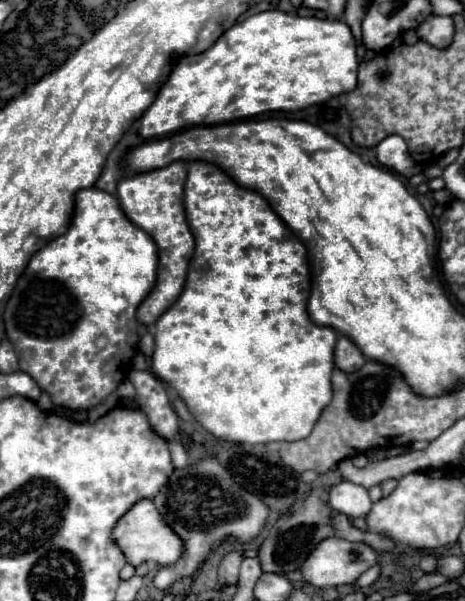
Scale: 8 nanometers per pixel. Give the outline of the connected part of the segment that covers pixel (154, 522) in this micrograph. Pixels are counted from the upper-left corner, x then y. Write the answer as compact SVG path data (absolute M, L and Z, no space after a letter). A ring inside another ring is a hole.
M140 500L118 520L114 528L114 540L124 550L128 562L132 562L134 566L140 566L144 562L156 562L160 566L170 566L178 562L178 558L184 552L182 538L170 528L170 524L166 524L166 520L162 520L162 514L158 512L152 500Z

